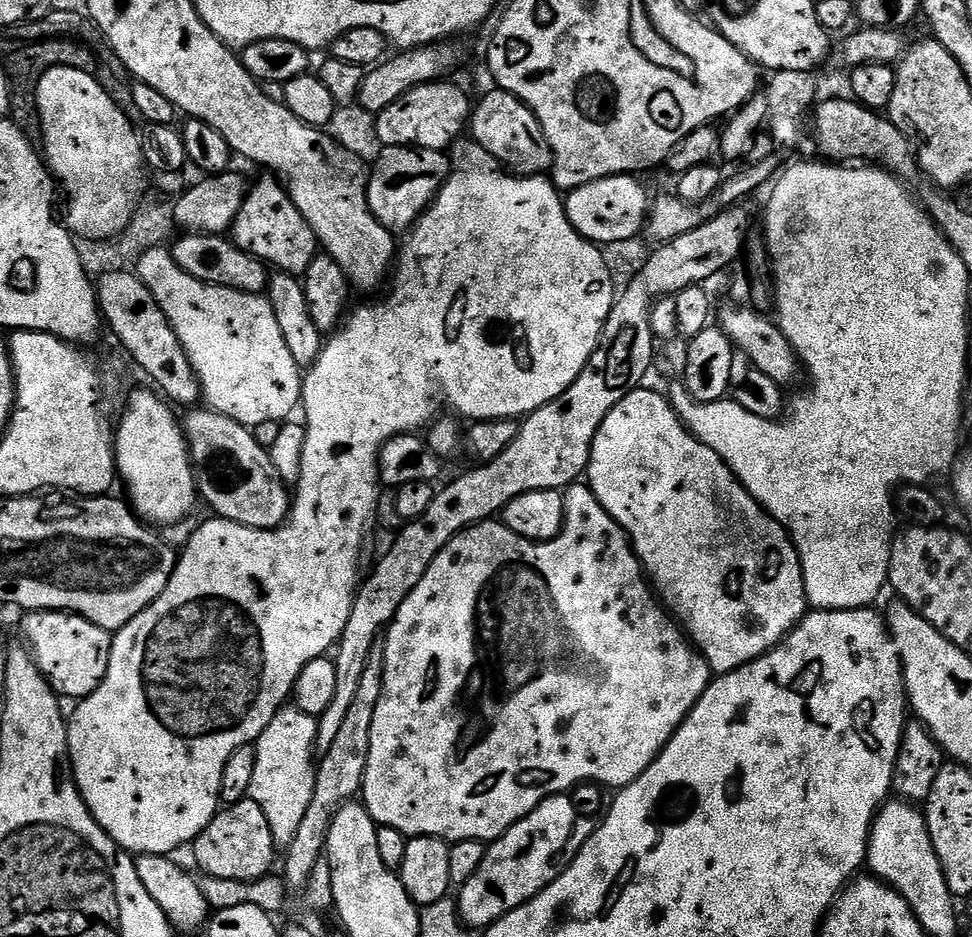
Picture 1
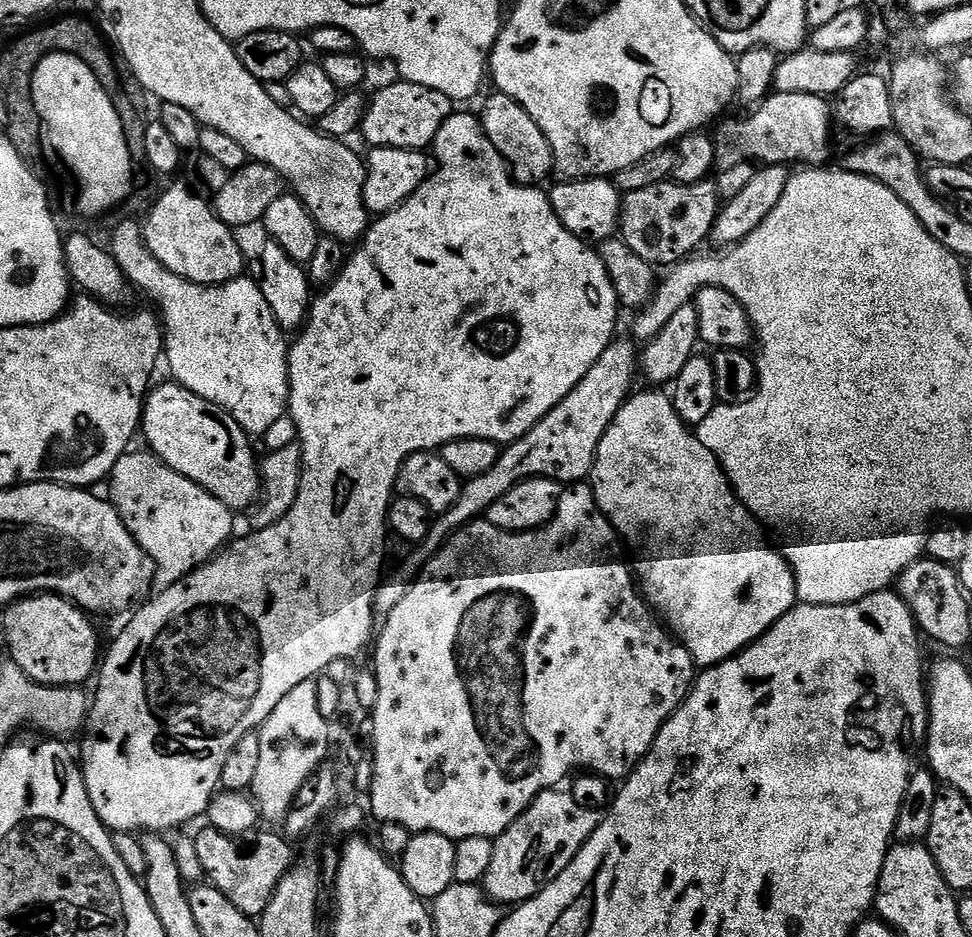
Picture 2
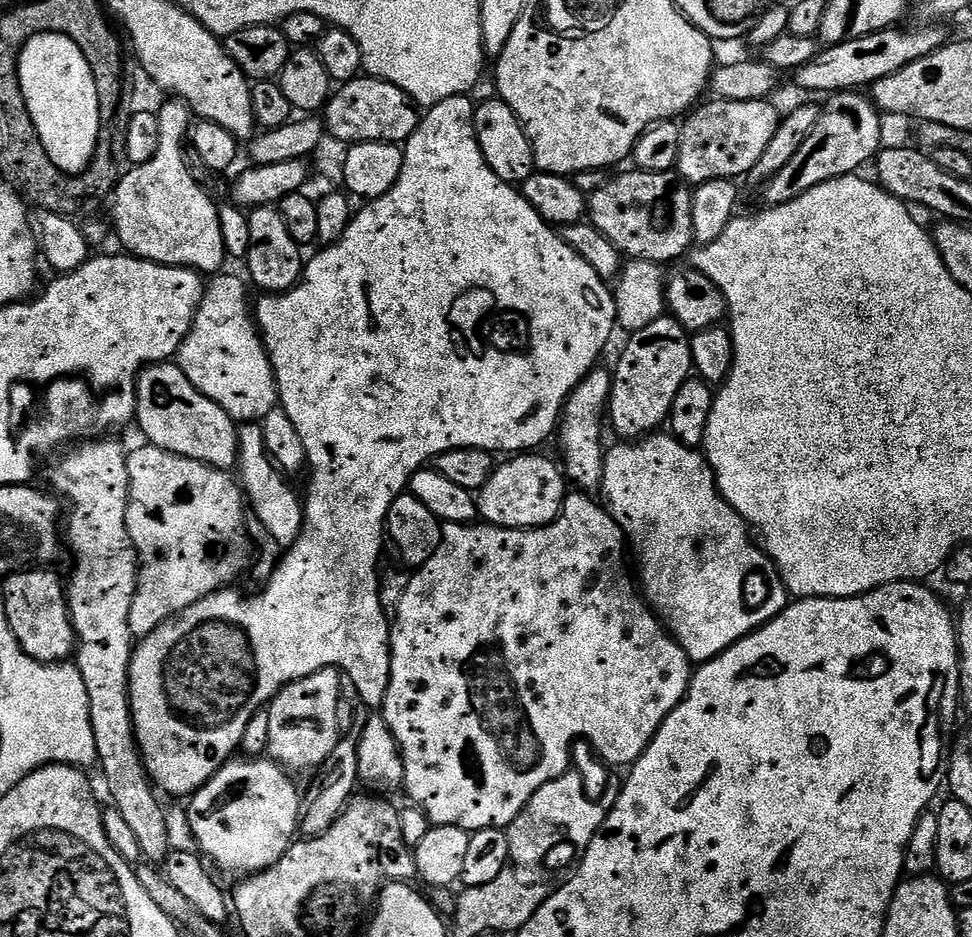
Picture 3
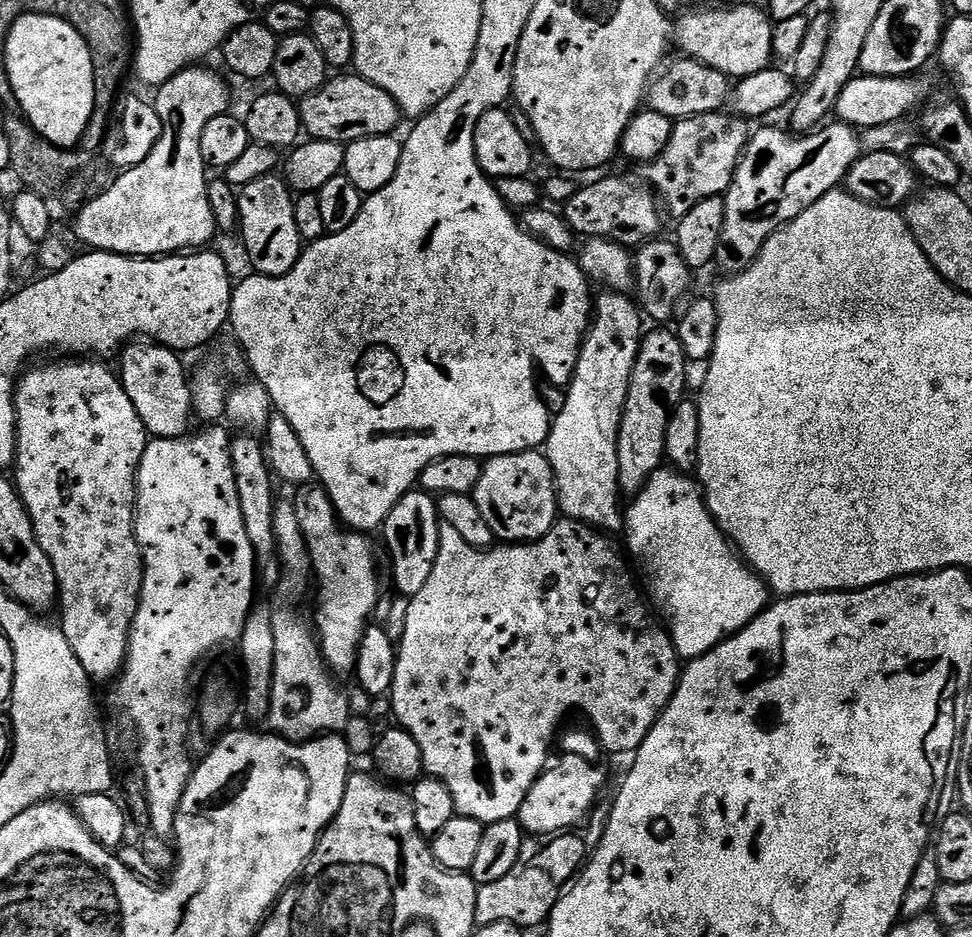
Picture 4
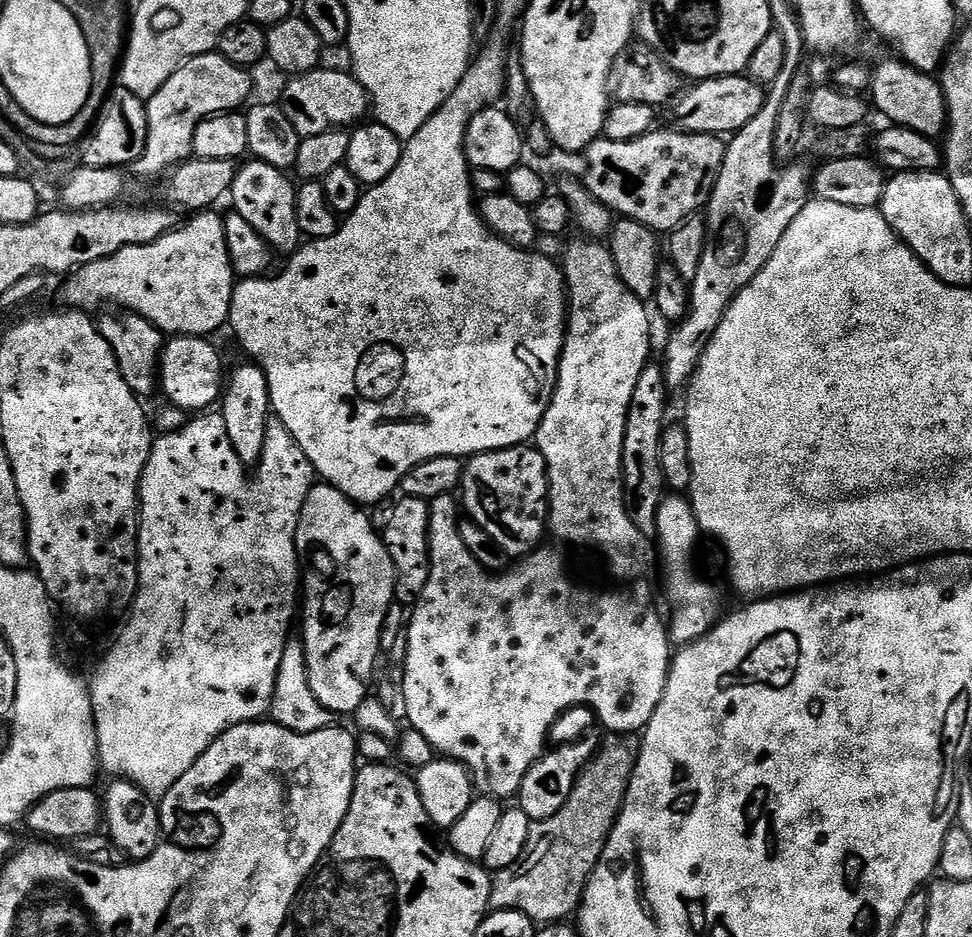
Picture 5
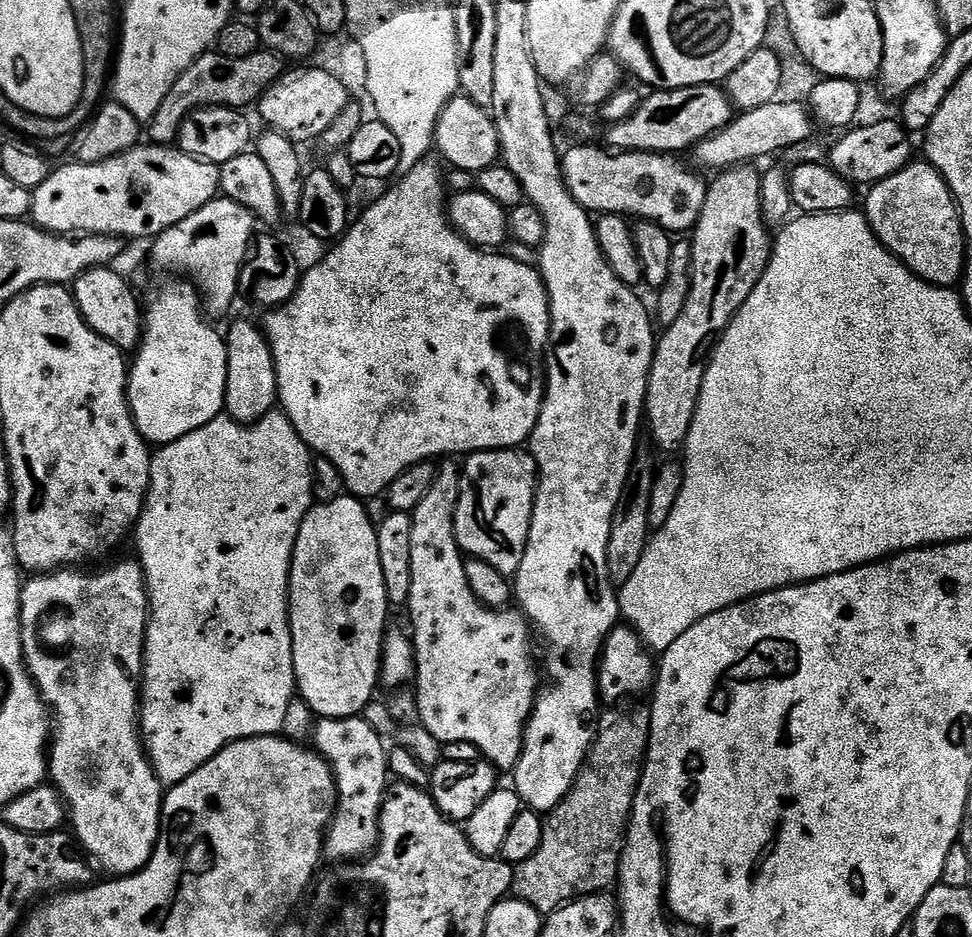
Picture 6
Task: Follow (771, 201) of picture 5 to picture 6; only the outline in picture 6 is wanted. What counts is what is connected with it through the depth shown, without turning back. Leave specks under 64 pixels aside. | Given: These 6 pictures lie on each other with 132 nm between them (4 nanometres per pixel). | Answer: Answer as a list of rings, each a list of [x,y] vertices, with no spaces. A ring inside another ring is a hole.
[[[752,166],[730,168],[721,171],[717,175],[720,177],[709,183],[706,202],[690,236],[690,298],[686,298],[682,318],[663,329],[656,342],[644,410],[646,432],[664,452],[672,452],[675,448],[677,451],[688,437],[694,410],[698,406],[698,394],[702,390],[702,378],[708,369],[710,356],[706,349],[710,341],[728,327],[746,298],[750,298],[772,256],[774,240],[760,209],[761,173],[754,169]]]

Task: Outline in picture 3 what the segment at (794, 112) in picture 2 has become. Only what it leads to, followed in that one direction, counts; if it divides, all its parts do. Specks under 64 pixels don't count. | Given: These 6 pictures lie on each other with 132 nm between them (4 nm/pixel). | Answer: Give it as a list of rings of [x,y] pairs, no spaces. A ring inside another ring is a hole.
[[[712,98],[709,101],[693,107],[680,128],[680,149],[674,168],[689,186],[747,177],[766,146],[770,146],[770,138],[774,138],[782,119],[768,100],[730,102]]]

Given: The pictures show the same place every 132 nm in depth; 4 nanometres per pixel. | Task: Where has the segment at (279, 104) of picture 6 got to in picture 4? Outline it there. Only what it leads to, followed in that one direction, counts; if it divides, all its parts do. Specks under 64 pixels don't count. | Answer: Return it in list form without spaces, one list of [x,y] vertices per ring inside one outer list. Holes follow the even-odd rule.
[[[340,74],[329,79],[324,87],[299,101],[300,127],[313,140],[338,142],[350,145],[362,138],[393,135],[402,121],[402,113],[394,98],[374,82],[364,80],[359,74]]]

